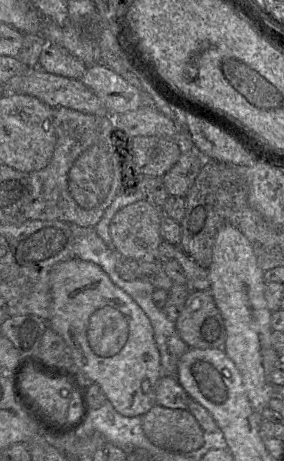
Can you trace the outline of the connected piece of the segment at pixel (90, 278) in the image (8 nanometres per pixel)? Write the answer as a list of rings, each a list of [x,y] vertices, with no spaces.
[[[73,257],[54,265],[50,273],[48,326],[65,341],[77,372],[97,383],[114,409],[126,417],[143,416],[156,405],[156,386],[163,375],[161,356],[149,317],[137,302],[115,285],[96,263]]]

